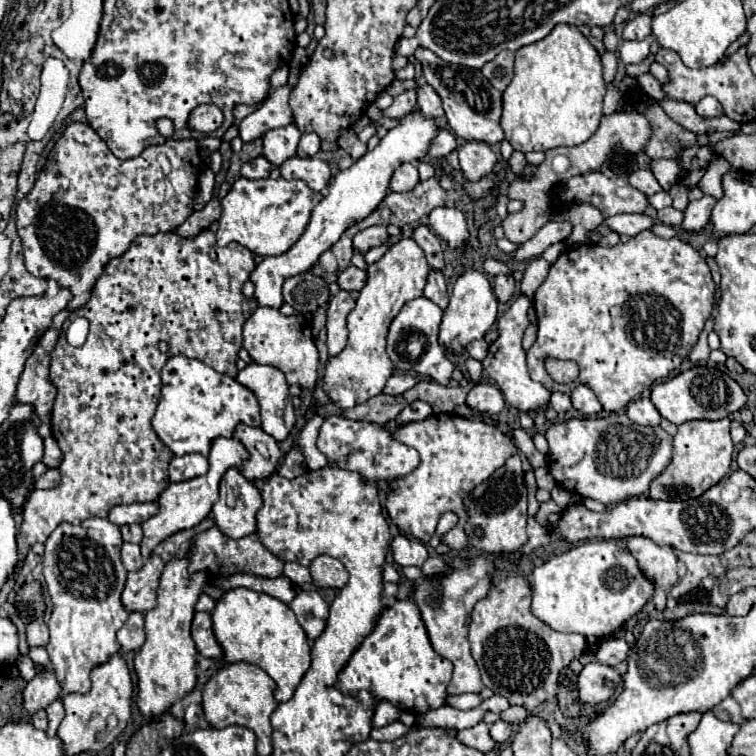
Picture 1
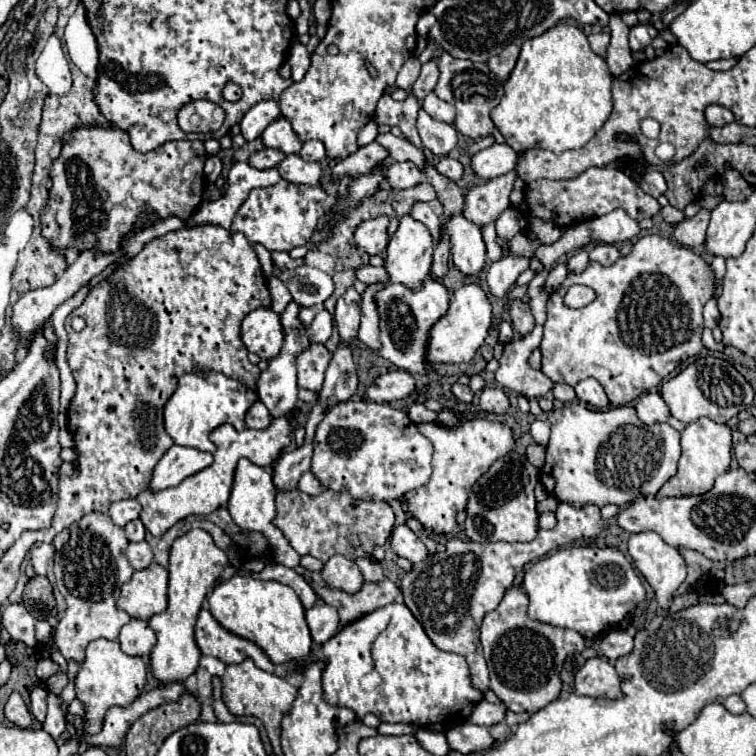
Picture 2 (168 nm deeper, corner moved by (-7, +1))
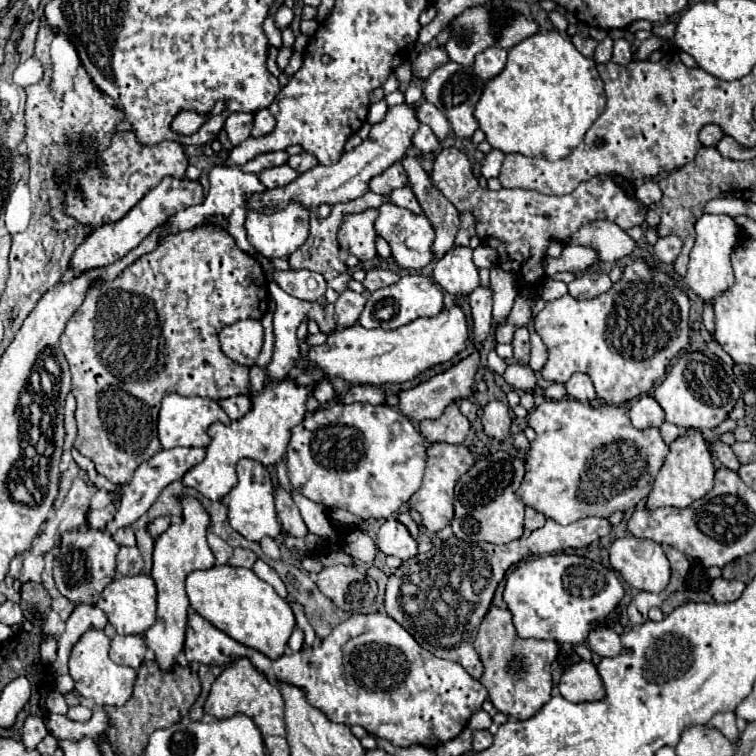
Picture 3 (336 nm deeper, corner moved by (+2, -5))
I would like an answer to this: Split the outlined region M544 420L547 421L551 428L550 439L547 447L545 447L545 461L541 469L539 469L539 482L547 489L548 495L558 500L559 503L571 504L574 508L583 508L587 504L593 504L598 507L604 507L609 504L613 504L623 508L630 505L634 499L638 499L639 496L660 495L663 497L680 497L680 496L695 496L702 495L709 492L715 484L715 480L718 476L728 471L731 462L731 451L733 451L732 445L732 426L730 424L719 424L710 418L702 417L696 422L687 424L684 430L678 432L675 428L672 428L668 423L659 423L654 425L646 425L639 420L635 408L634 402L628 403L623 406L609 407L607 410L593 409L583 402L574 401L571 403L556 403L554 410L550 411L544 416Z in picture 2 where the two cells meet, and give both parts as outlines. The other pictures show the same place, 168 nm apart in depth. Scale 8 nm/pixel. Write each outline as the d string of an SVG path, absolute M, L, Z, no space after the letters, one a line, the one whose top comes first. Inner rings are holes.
M583 402L556 403L554 410L544 416L551 428L545 447L545 461L539 469L539 482L548 495L559 503L583 508L587 504L604 507L613 504L623 508L639 496L659 495L659 490L674 476L681 455L681 432L668 423L646 425L639 420L634 402L607 410L593 409Z
M702 417L696 422L687 424L686 428L681 430L681 455L678 460L677 471L660 488L659 495L663 497L680 497L702 495L709 492L713 488L716 478L730 469L731 451L733 451L732 436L732 426L730 424L719 424L710 420L710 418Z

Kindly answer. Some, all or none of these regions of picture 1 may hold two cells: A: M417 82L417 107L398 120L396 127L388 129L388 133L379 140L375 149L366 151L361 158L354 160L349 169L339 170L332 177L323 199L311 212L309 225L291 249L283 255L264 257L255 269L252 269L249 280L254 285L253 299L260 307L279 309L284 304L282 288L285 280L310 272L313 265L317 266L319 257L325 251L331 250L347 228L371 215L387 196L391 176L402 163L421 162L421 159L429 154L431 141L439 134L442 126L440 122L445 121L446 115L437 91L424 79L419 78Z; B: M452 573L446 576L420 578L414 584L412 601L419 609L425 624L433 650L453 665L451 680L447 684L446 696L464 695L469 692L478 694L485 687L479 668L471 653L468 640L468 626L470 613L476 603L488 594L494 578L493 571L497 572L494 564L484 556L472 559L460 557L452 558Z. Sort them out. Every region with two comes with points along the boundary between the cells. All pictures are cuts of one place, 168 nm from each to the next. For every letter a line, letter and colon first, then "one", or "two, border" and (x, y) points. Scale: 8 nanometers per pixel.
A: two, border (416, 107), (427, 116), (436, 117), (440, 121)
B: one

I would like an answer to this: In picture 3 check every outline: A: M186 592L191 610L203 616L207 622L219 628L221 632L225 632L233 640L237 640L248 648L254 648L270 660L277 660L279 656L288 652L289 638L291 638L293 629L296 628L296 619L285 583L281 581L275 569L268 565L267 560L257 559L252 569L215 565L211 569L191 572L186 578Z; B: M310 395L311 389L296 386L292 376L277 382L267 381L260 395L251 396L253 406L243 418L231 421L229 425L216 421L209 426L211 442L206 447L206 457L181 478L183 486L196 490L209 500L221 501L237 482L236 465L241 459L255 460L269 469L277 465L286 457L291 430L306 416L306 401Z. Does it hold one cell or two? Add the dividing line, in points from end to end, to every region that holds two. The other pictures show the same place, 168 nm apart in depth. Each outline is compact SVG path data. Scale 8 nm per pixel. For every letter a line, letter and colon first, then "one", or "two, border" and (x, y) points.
A: two, border (252, 568), (254, 573), (266, 581), (289, 603)
B: one

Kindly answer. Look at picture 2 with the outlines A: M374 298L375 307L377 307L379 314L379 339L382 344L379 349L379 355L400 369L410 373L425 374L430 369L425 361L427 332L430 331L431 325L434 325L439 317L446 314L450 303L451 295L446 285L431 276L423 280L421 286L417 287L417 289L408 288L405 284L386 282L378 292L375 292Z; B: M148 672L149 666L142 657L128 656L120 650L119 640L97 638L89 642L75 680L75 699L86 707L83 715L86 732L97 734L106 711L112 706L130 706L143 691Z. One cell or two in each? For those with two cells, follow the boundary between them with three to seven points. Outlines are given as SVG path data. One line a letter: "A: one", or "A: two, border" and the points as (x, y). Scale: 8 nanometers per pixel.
A: one
B: one

